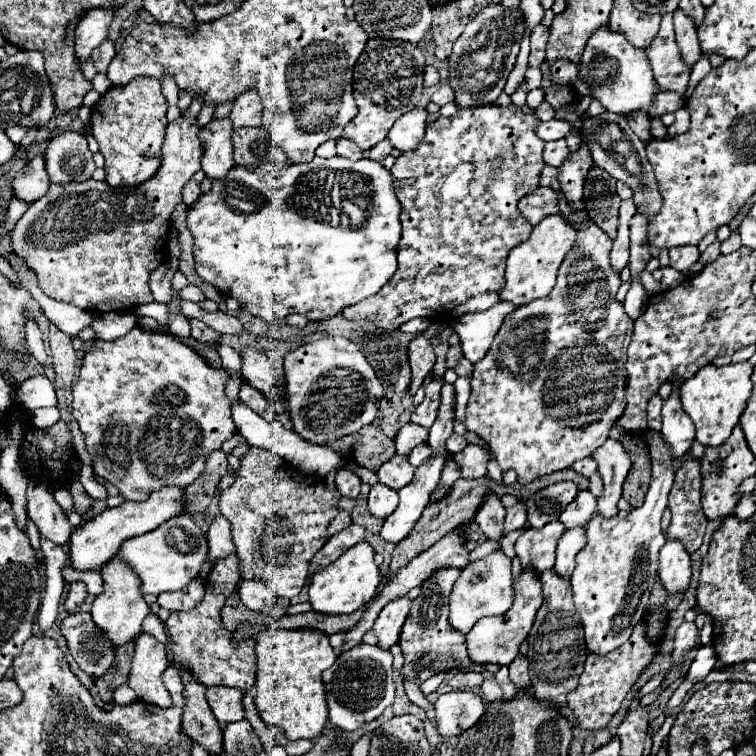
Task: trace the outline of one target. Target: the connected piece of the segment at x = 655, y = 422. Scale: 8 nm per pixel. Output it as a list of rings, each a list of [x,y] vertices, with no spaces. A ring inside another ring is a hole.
[[[655,393],[651,399],[649,399],[649,405],[647,405],[647,421],[649,421],[649,427],[659,431],[661,429],[661,395]]]

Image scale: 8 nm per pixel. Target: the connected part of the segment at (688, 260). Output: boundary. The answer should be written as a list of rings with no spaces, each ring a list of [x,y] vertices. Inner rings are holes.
[[[671,247],[669,249],[669,265],[677,271],[687,271],[699,259],[697,247]]]

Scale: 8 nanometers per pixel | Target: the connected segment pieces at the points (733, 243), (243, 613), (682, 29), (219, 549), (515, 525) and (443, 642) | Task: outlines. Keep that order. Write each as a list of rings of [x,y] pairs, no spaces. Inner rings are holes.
[[[733,231],[733,233],[729,235],[729,239],[725,239],[725,241],[721,243],[721,253],[733,253],[733,251],[737,251],[739,247],[741,247],[739,233],[737,233],[737,231]]]
[[[233,593],[233,595],[225,601],[225,605],[223,605],[223,609],[221,609],[221,621],[223,621],[223,627],[225,627],[225,629],[233,631],[239,623],[251,623],[251,625],[261,623],[261,625],[263,625],[263,615],[261,615],[261,613],[253,613],[253,611],[249,611],[247,607],[243,607],[239,595]]]
[[[679,9],[675,11],[675,37],[677,37],[677,45],[679,45],[679,51],[681,51],[683,63],[693,67],[703,53],[701,53],[701,47],[699,47],[699,41],[697,41],[695,25]]]
[[[217,515],[213,519],[213,523],[209,525],[207,539],[209,539],[209,555],[213,561],[217,561],[219,557],[227,557],[227,555],[235,553],[231,525],[223,515]]]
[[[521,501],[519,505],[507,509],[507,515],[505,515],[505,527],[503,527],[503,535],[507,535],[509,531],[515,531],[515,529],[521,529],[525,527],[527,523],[527,509],[525,509],[525,503]]]
[[[453,567],[437,569],[433,577],[429,577],[421,585],[421,595],[413,599],[413,611],[405,619],[401,637],[399,637],[399,645],[405,657],[405,665],[401,671],[403,679],[423,683],[435,673],[441,673],[447,669],[461,669],[461,667],[469,671],[479,671],[479,673],[485,671],[483,665],[469,659],[463,633],[457,629],[451,629],[451,623],[449,623],[449,593],[457,577],[459,577],[459,569],[453,569]]]

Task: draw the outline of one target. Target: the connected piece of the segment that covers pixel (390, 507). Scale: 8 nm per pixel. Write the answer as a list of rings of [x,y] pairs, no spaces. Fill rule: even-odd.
[[[375,483],[371,485],[371,491],[369,491],[369,511],[375,515],[375,517],[387,517],[391,511],[395,511],[399,503],[399,497],[397,497],[397,491],[383,485],[383,483]]]

